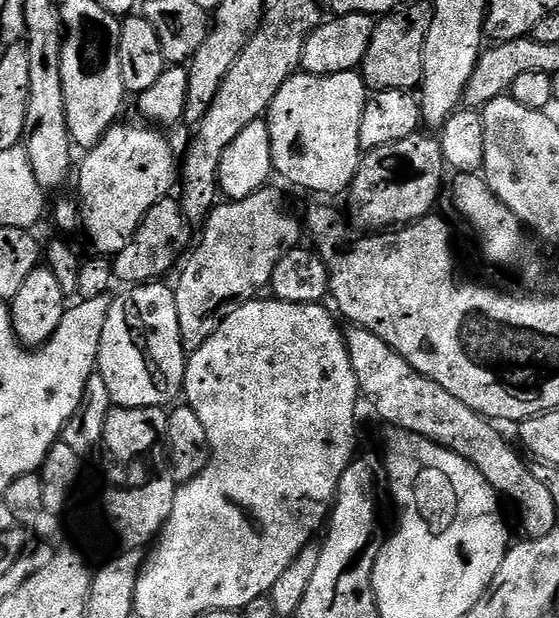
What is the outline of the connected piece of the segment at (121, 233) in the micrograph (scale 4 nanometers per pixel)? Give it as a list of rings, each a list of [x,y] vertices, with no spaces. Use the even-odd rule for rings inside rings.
[[[124,123],[109,128],[99,144],[87,149],[88,157],[78,164],[82,232],[105,258],[114,258],[130,246],[130,238],[134,238],[144,215],[165,199],[164,191],[178,180],[178,156],[172,153],[167,138],[160,133],[163,131],[143,123]]]

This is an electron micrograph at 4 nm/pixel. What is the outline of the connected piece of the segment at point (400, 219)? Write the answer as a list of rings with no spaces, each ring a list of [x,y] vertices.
[[[418,131],[409,138],[369,149],[360,159],[355,178],[347,189],[348,210],[360,232],[377,232],[401,227],[429,215],[446,173],[441,144],[435,136]]]

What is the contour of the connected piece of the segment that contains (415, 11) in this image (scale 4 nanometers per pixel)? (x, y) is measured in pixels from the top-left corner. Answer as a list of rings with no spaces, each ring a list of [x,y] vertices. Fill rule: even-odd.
[[[405,3],[404,7],[387,12],[375,21],[376,29],[370,38],[366,58],[358,69],[364,83],[372,92],[386,90],[416,90],[424,82],[424,51],[426,34],[430,34],[432,5]]]

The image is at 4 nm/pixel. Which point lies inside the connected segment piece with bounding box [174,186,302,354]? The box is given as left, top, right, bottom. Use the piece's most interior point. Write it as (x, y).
(243, 240)

